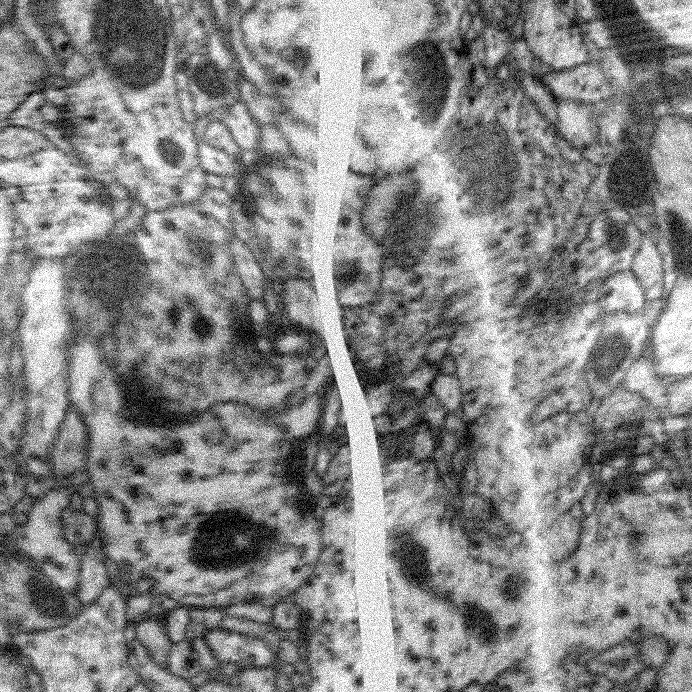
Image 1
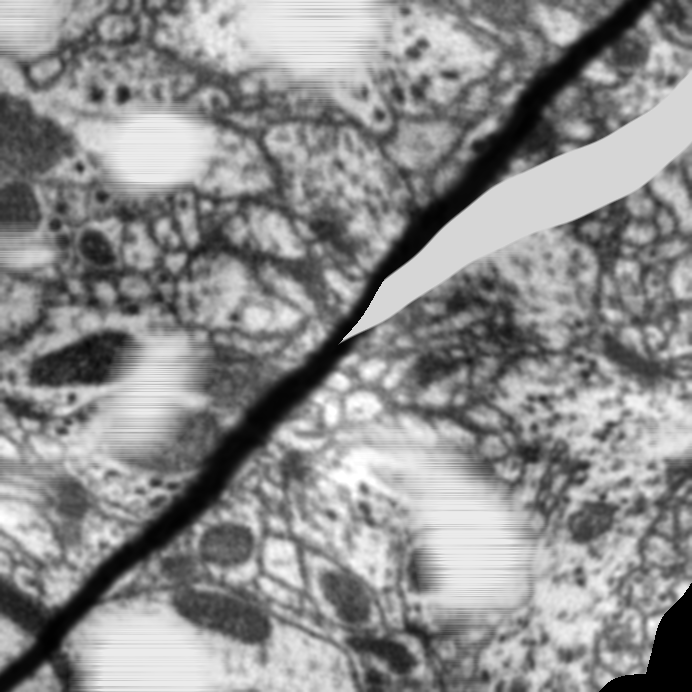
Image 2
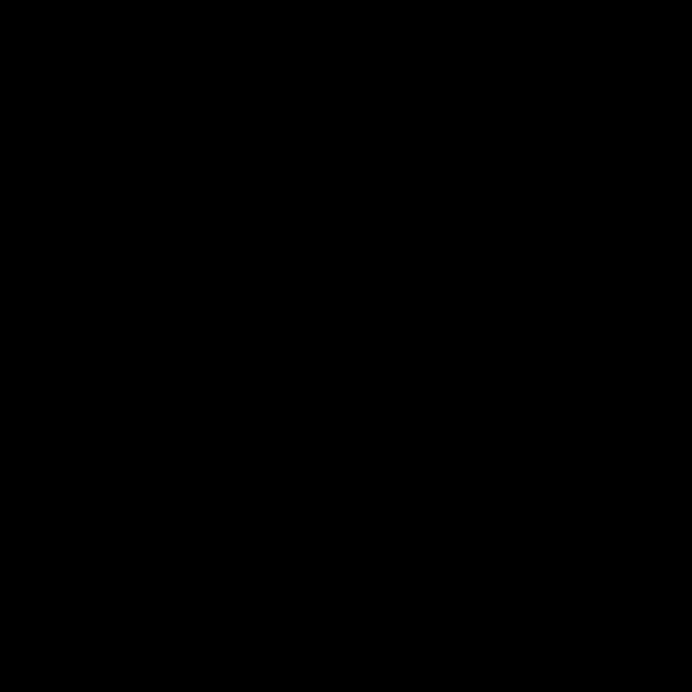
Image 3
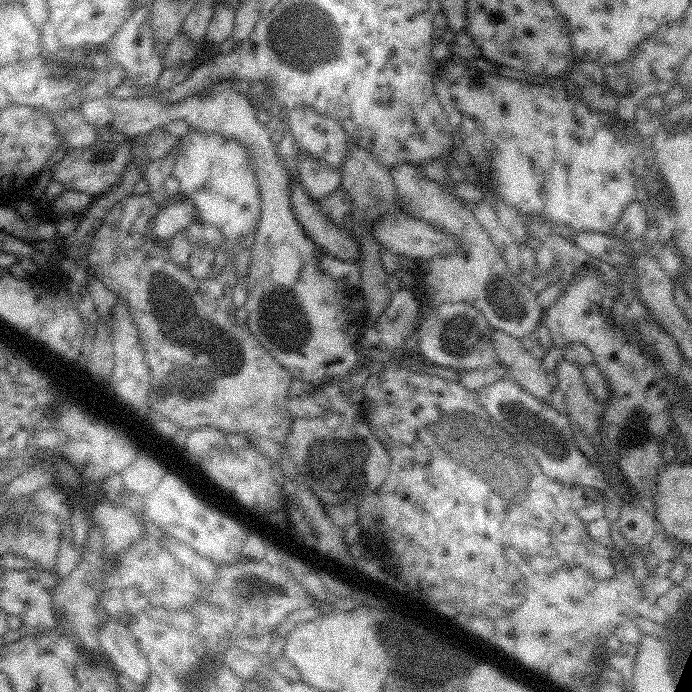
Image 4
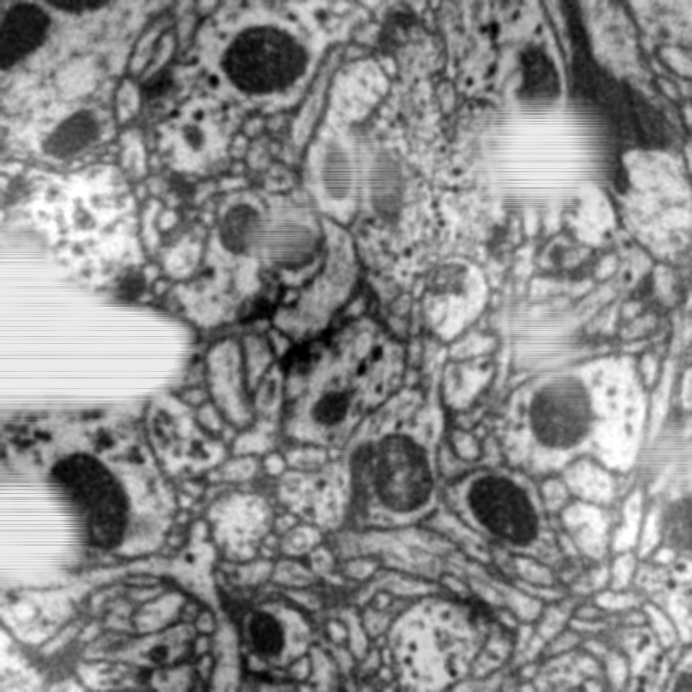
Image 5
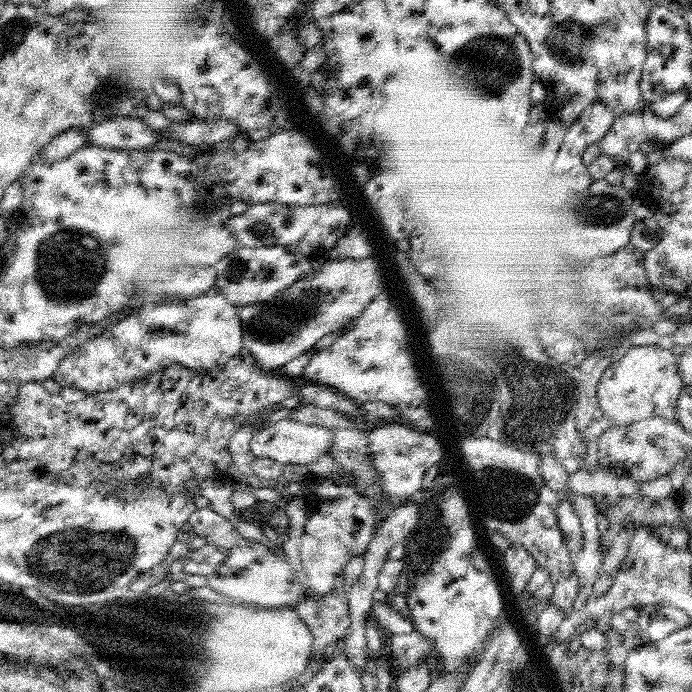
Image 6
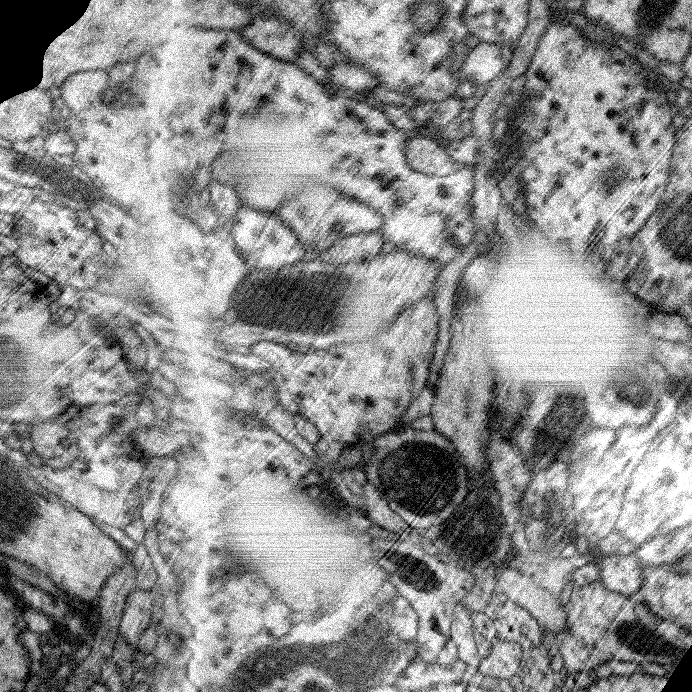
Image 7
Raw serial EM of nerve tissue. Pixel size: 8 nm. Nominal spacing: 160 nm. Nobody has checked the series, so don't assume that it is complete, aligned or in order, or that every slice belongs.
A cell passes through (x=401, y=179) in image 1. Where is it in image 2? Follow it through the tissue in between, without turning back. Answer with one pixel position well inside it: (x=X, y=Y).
(x=254, y=347)

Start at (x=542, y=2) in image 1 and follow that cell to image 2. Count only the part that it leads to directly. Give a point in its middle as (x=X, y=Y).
(x=25, y=523)

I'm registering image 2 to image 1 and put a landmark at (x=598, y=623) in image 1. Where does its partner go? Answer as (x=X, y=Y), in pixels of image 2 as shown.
(x=598, y=606)

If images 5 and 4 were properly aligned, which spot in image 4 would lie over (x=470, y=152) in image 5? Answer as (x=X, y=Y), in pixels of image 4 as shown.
(x=477, y=563)

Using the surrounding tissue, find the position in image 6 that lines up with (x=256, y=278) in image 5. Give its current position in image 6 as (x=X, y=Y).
(x=305, y=235)

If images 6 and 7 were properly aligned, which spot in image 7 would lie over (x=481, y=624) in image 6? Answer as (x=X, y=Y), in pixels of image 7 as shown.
(x=258, y=630)

